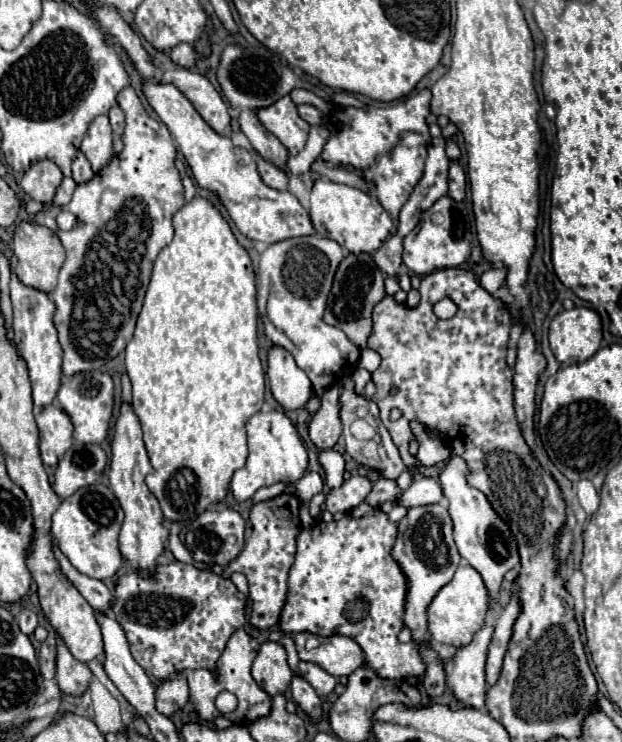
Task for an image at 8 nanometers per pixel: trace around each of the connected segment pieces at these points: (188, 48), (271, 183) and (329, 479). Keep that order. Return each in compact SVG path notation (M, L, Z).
M177 44L169 54L171 54L171 60L177 66L195 68L195 64L197 64L197 52L195 52L195 48L191 44Z
M259 158L257 160L257 170L259 170L259 176L261 180L269 186L269 188L275 188L275 190L287 190L287 174L279 168L275 168L271 162Z
M321 450L319 452L319 464L325 470L327 486L329 488L339 488L343 484L343 472L345 472L343 456L337 450Z

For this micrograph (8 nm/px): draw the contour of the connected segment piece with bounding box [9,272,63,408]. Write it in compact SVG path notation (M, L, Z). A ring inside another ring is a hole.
M11 272L11 302L13 302L13 330L15 330L15 344L19 354L25 358L29 368L29 380L33 386L33 404L43 408L51 404L57 396L57 388L61 386L61 358L63 350L57 340L57 328L53 324L55 304L47 292L35 290L19 282L15 272Z

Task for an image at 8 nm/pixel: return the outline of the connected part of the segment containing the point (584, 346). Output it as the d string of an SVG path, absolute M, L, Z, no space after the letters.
M571 308L565 310L561 314L557 314L549 326L549 344L551 350L555 354L555 358L563 364L563 362L584 362L593 356L593 352L597 352L601 346L602 340L601 320L599 314L591 308Z

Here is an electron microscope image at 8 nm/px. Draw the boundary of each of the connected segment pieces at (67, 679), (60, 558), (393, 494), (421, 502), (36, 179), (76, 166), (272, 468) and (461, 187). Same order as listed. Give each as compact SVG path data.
M63 642L57 644L57 684L63 694L81 696L93 678L93 672L87 664L75 660Z
M57 548L57 562L61 564L61 572L65 572L65 576L69 576L69 580L73 580L73 586L81 592L81 596L85 596L85 600L95 610L101 610L101 612L109 612L111 610L113 594L109 592L109 588L101 580L77 572L77 568L73 568L69 564L69 560L65 560L65 554L59 548Z
M383 478L383 480L373 482L373 488L363 502L369 504L371 508L379 508L383 502L393 502L399 494L401 494L401 490L397 488L397 484L393 480Z
M423 478L413 482L403 494L401 494L401 504L409 506L427 506L427 504L435 504L443 498L441 486L437 480L431 478Z
M51 160L35 162L21 178L21 188L37 202L51 202L59 184L63 180L63 172Z
M79 150L77 154L75 154L75 158L73 158L73 180L77 182L77 184L85 184L85 182L89 182L91 178L93 178L93 170L91 170L91 164L89 164L89 160L87 160L87 156Z
M283 410L257 412L247 420L247 464L231 478L231 492L239 502L251 498L261 486L275 482L297 482L307 470L307 450L291 418Z
M451 160L449 166L449 196L453 200L463 200L465 198L465 170L457 160Z

